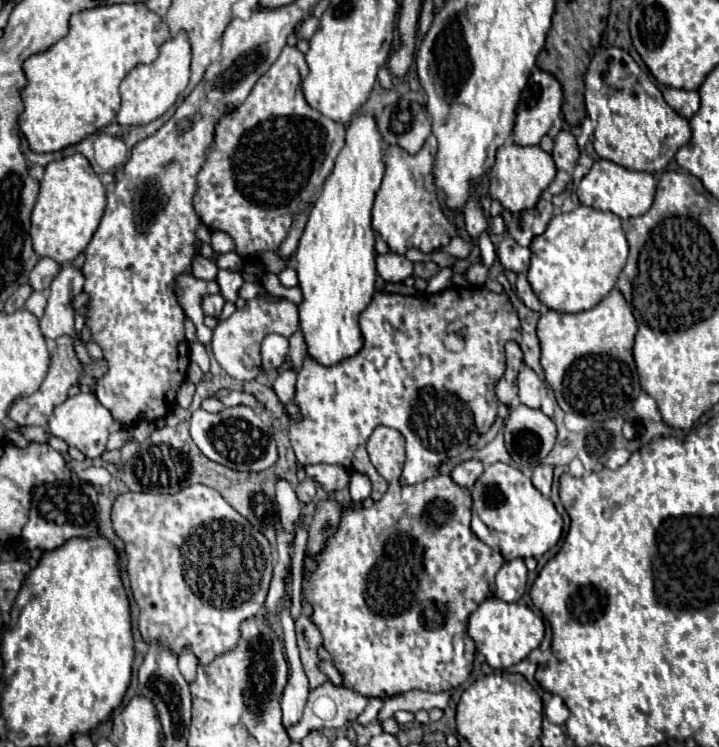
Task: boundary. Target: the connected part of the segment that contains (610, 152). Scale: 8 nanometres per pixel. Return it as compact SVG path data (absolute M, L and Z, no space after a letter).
M617 47L599 49L585 75L585 105L595 125L595 151L631 171L663 171L677 149L691 139L689 121L677 115L663 99L651 77L635 59Z

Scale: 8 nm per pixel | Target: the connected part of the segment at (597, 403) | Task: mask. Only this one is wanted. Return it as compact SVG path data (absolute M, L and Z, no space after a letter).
M611 289L593 309L559 313L549 309L537 323L541 365L563 411L581 413L593 421L627 415L639 397L639 375L633 363L637 321L619 289Z

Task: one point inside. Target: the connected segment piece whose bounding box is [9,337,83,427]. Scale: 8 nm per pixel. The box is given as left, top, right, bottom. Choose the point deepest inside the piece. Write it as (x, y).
(65, 370)

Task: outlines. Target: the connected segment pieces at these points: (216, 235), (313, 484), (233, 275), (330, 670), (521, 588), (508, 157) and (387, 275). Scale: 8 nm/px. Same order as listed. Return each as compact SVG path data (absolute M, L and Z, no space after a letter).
M213 231L213 233L211 233L211 247L213 247L213 251L217 251L217 253L227 253L227 251L231 251L235 245L233 245L233 239L231 239L227 233Z
M305 477L301 483L301 501L305 501L305 503L309 503L309 501L313 501L313 497L315 497L315 491L317 491L317 481L313 481L313 477Z
M219 269L219 273L217 273L217 285L219 285L221 295L225 297L225 301L235 303L239 299L239 289L243 285L243 277L237 271Z
M321 661L321 671L335 683L335 685L343 685L343 675L331 665L331 663L327 663L327 661Z
M513 559L507 561L499 571L497 571L497 599L507 601L507 603L515 603L523 597L525 593L525 585L527 585L527 567L523 563L523 559Z
M507 141L505 145L501 145L501 149L497 149L497 161L489 177L489 193L493 199L499 199L505 209L517 213L527 207L533 207L541 193L549 187L553 177L555 177L553 157L545 153L539 145L521 147Z
M389 251L385 255L377 255L377 273L383 281L399 283L413 273L413 263L405 255Z

